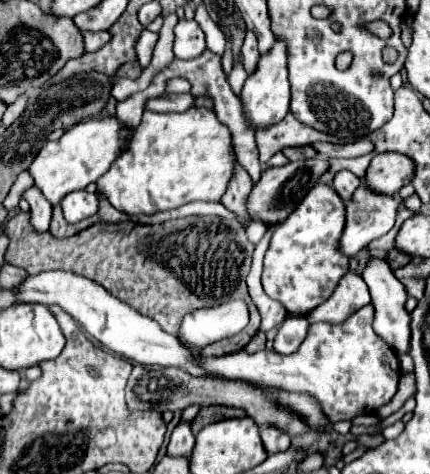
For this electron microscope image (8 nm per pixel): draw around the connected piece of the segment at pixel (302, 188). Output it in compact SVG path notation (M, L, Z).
M306 159L306 161L292 161L284 167L270 167L262 171L262 177L258 183L254 183L250 197L246 197L246 211L250 219L262 221L266 225L276 225L286 221L286 217L292 213L294 205L300 203L300 199L316 185L318 177L328 169L328 161L322 159Z

